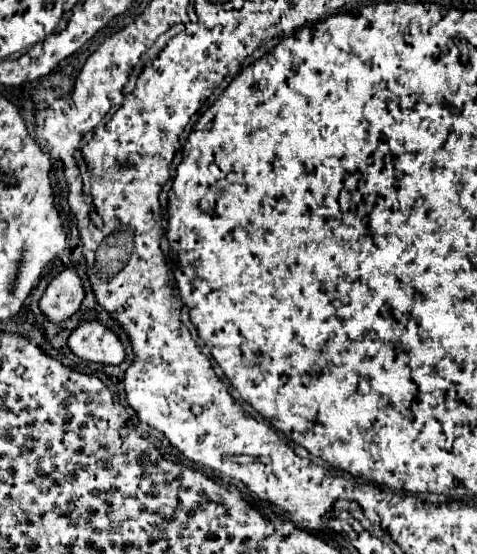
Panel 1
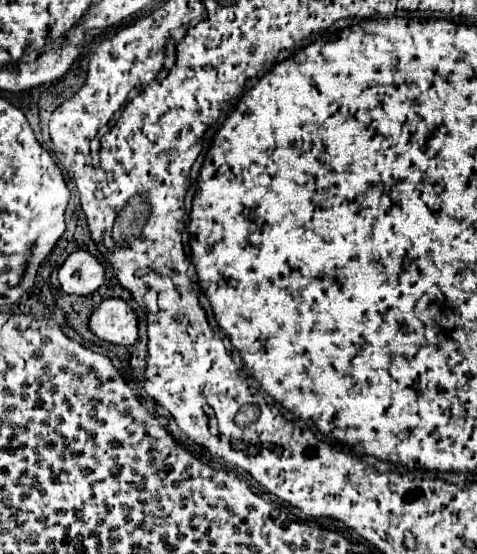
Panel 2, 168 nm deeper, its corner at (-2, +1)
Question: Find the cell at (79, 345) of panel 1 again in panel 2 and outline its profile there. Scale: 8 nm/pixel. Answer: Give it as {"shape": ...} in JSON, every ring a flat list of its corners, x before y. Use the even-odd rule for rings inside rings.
{"shape":[[104,299,90,317,90,329,102,341,132,345,138,339,138,313,122,299]]}

